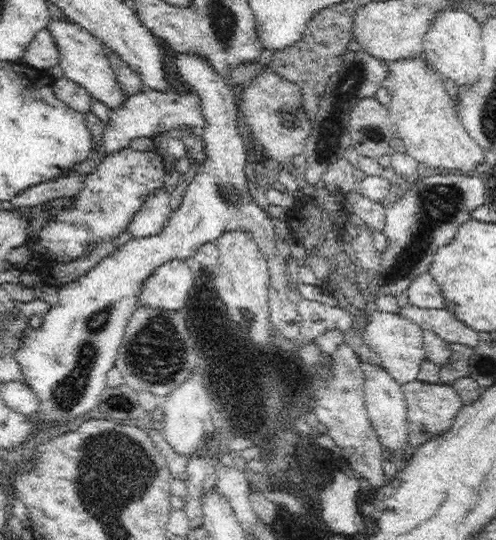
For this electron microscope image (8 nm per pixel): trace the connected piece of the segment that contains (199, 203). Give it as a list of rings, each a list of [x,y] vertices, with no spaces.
[[[177,55],[177,59],[175,60],[177,63],[178,72],[180,72],[183,80],[189,83],[190,85],[194,86],[194,89],[198,91],[200,97],[202,97],[202,101],[204,101],[204,115],[206,115],[206,119],[208,119],[208,128],[206,128],[206,142],[207,142],[207,149],[208,149],[208,157],[210,157],[210,162],[208,162],[208,166],[206,168],[202,168],[200,170],[200,174],[197,174],[191,183],[187,186],[187,191],[183,196],[183,201],[179,205],[179,207],[172,213],[172,216],[169,218],[169,221],[166,223],[164,230],[162,230],[161,234],[156,234],[156,236],[152,236],[152,238],[133,238],[124,246],[120,246],[116,249],[115,252],[109,254],[107,257],[104,257],[95,267],[91,268],[89,272],[81,277],[78,277],[74,282],[70,282],[69,284],[64,284],[63,286],[59,287],[59,305],[56,307],[52,307],[52,310],[48,313],[48,316],[43,320],[42,326],[34,330],[34,332],[28,334],[29,337],[24,339],[24,343],[22,344],[22,349],[17,352],[17,359],[20,361],[22,365],[24,373],[26,373],[26,382],[37,391],[37,393],[41,396],[42,399],[42,406],[43,412],[42,418],[50,420],[50,421],[59,421],[59,420],[68,420],[76,416],[81,416],[86,414],[88,411],[97,409],[99,396],[103,393],[103,391],[107,388],[107,380],[106,374],[110,372],[111,368],[115,367],[115,362],[117,359],[117,354],[119,352],[120,345],[123,341],[123,336],[125,335],[127,326],[129,325],[130,319],[132,315],[135,313],[135,310],[142,304],[141,298],[145,289],[145,284],[148,282],[149,278],[152,278],[152,275],[155,273],[155,270],[158,270],[160,266],[162,266],[168,260],[172,260],[172,258],[186,258],[189,260],[193,260],[196,252],[202,248],[202,246],[210,245],[217,243],[218,240],[222,240],[224,234],[234,234],[236,232],[242,232],[243,234],[248,234],[252,241],[255,243],[255,246],[258,248],[262,256],[264,256],[264,261],[266,261],[266,265],[268,265],[268,274],[269,274],[269,313],[270,313],[270,320],[273,328],[276,330],[279,336],[286,337],[289,341],[297,340],[299,335],[299,330],[301,327],[301,317],[298,315],[298,305],[290,300],[290,290],[291,286],[288,285],[288,282],[291,281],[291,277],[289,276],[289,272],[286,271],[286,261],[287,258],[283,258],[278,249],[277,249],[277,241],[279,240],[275,234],[275,226],[274,222],[270,222],[270,217],[265,214],[265,211],[260,209],[257,204],[252,200],[249,203],[244,203],[243,207],[236,208],[230,207],[230,205],[226,205],[220,197],[218,197],[218,186],[239,186],[239,188],[246,188],[247,189],[247,177],[245,176],[245,165],[247,164],[246,152],[244,150],[244,145],[242,144],[242,138],[237,131],[237,106],[234,103],[234,94],[227,88],[227,86],[220,81],[220,77],[214,74],[214,71],[210,69],[210,65],[206,63],[206,61],[202,61],[202,59],[198,59],[198,57],[194,57],[194,55]]]

